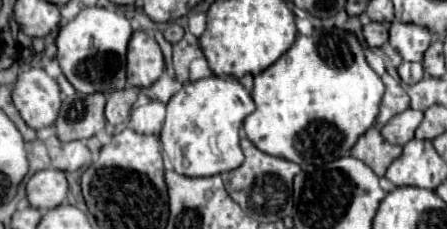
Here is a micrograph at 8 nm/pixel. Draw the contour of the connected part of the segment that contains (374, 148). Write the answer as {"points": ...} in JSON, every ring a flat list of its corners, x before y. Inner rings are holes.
{"points":[[371,127,365,135,361,135,359,141,355,143,355,147,351,149,351,155,355,159,361,159,365,165,369,165,379,177,385,175,387,167,401,153,403,153,403,149,399,145,389,145,375,127]]}

